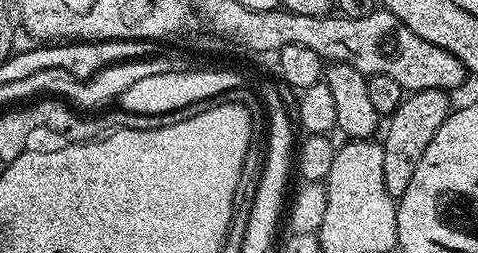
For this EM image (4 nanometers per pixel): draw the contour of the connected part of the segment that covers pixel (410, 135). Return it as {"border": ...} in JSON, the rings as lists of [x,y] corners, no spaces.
{"border":[[[429,89],[419,93],[403,96],[400,107],[389,114],[390,126],[386,129],[386,138],[380,144],[384,151],[384,187],[388,187],[388,195],[395,199],[408,191],[408,183],[412,183],[412,175],[416,172],[416,163],[420,163],[420,155],[428,151],[428,143],[432,143],[432,135],[440,131],[444,119],[450,116],[452,104],[451,94],[445,89]]]}

